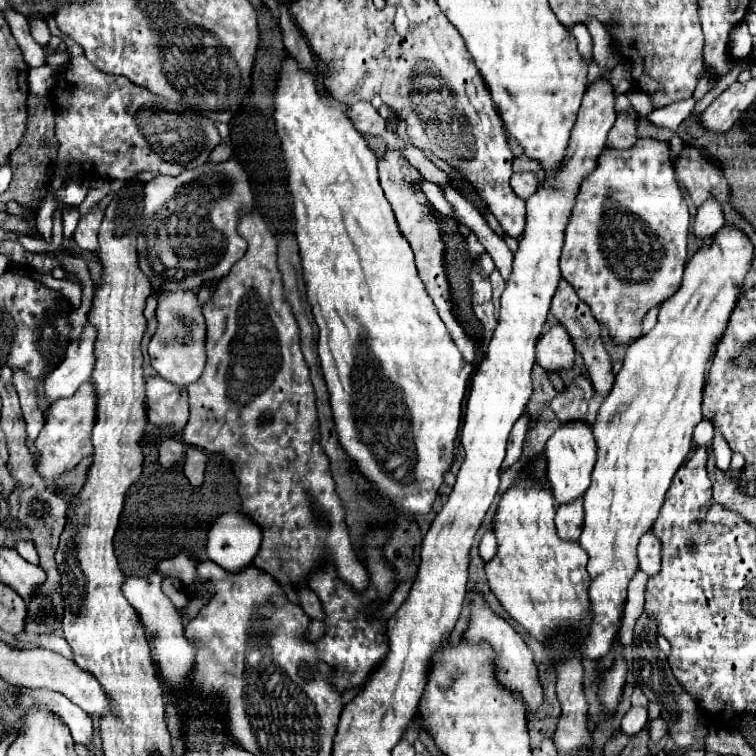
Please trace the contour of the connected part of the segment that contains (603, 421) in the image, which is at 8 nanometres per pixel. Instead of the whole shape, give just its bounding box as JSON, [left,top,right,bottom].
[546,227,754,665]

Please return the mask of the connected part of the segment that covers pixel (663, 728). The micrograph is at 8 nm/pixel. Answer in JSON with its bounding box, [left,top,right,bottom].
[650,719,668,741]

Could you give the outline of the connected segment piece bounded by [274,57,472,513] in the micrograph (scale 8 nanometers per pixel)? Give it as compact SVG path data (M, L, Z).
M290 57L284 59L282 65L282 77L278 81L278 87L274 91L274 101L276 101L276 113L274 119L278 121L276 131L282 139L282 149L286 155L286 167L288 167L288 185L294 201L294 217L296 217L296 239L300 245L300 257L302 257L302 267L304 267L304 279L308 285L308 301L312 305L314 319L320 327L320 337L318 337L318 355L322 363L322 373L328 385L330 393L330 405L334 413L334 423L336 423L336 433L338 441L344 447L344 451L354 459L356 467L368 477L376 489L378 495L384 499L390 499L394 507L398 507L402 513L428 513L432 509L432 503L436 499L436 487L442 485L444 473L450 469L452 459L454 459L454 439L460 427L460 411L462 411L462 399L466 391L466 381L472 373L472 365L466 363L454 345L446 325L436 313L436 307L432 305L432 299L428 293L424 293L424 285L418 277L416 265L414 265L414 255L410 249L410 243L404 239L404 235L398 229L394 211L384 197L384 191L378 181L378 167L376 167L376 157L366 145L364 137L354 129L352 121L344 113L344 105L338 103L336 99L322 97L316 91L314 75L304 73L298 69L298 63Z

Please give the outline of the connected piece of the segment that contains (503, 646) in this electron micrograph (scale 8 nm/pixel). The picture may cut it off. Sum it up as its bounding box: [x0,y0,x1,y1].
[466,593,542,709]

